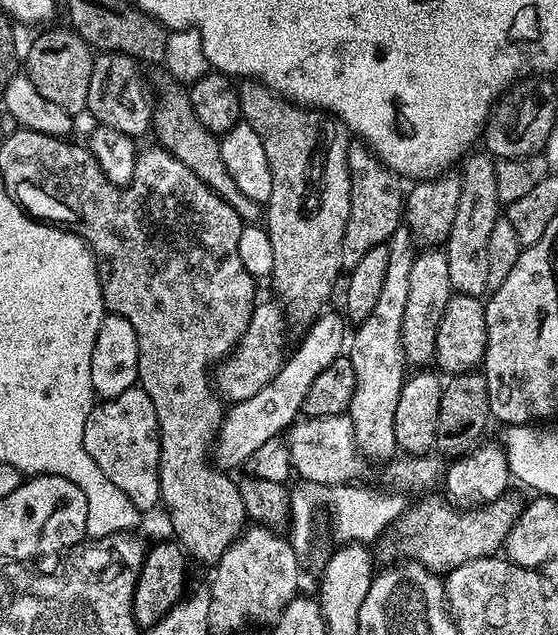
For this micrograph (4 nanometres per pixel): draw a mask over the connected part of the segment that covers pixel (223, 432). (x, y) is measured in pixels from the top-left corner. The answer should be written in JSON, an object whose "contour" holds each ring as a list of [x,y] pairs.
{"contour":[[[327,314],[317,318],[303,331],[305,334],[300,347],[285,357],[284,365],[274,376],[274,380],[270,380],[270,384],[266,384],[266,388],[262,388],[258,396],[250,396],[250,400],[235,403],[225,413],[214,443],[214,462],[219,469],[232,472],[235,466],[243,467],[250,456],[254,456],[254,452],[258,452],[258,448],[266,444],[266,440],[281,437],[301,417],[310,384],[314,384],[314,379],[328,365],[334,364],[334,360],[346,350],[345,319],[340,319],[336,314]]]}

